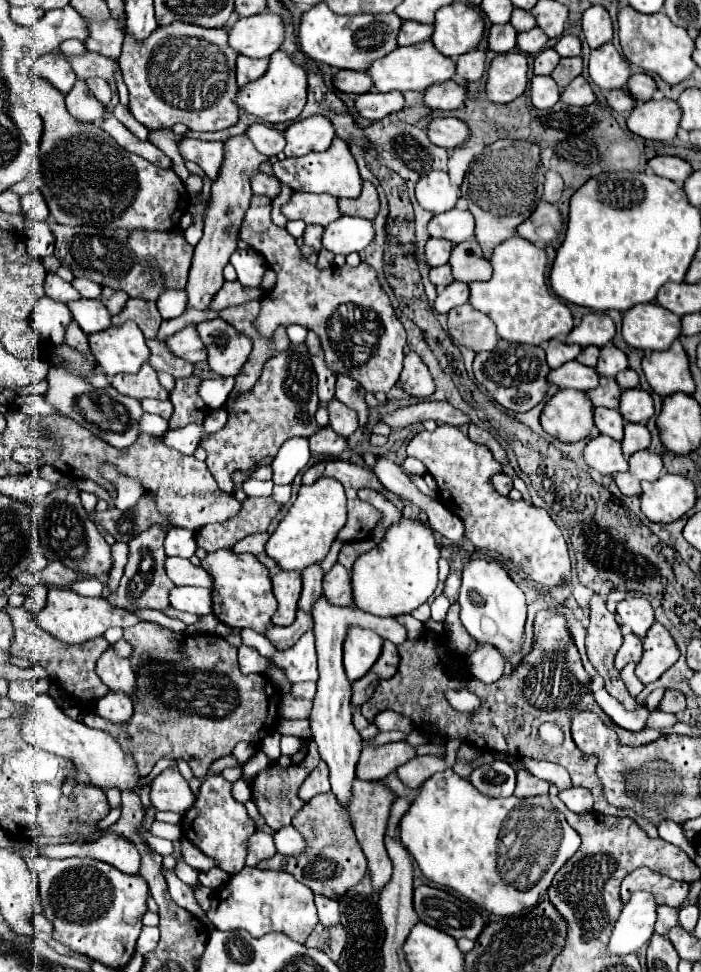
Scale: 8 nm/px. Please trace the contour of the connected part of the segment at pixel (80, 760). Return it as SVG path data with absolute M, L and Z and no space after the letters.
M41 694L41 698L37 698L37 704L33 704L27 714L19 716L19 720L21 720L21 734L27 742L73 762L75 770L63 782L63 788L61 788L63 794L71 794L73 786L79 782L97 786L101 790L109 790L109 788L117 788L119 792L139 790L141 776L137 772L135 758L127 750L123 750L115 742L115 738L109 736L107 732L87 728L83 722L77 722L65 716L59 704L49 694Z

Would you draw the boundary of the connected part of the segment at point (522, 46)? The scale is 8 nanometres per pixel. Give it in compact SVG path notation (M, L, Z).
M533 28L527 32L519 32L517 36L517 48L525 54L539 54L547 44L547 34L541 28Z

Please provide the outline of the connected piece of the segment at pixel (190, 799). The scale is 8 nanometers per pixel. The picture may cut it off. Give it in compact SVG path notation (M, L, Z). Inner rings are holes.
M177 768L163 770L151 782L151 804L157 810L171 810L185 814L195 802L195 794L191 792L187 780L179 774Z

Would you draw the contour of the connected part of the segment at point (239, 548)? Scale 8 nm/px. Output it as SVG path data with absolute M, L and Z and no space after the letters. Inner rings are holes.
M261 532L261 534L251 534L251 536L247 536L247 538L243 538L243 540L239 540L235 546L233 546L233 550L239 554L239 552L251 552L253 556L257 556L257 560L261 562L261 564L265 564L271 572L277 568L277 564L275 564L275 560L273 558L269 558L267 554L265 554L265 544L267 544L267 540L269 540L269 534L267 532Z

